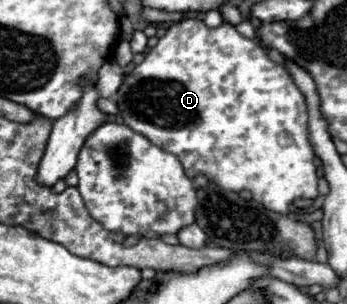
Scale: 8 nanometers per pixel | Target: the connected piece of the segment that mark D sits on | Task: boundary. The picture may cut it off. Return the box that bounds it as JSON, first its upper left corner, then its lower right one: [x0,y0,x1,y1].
[117,18,317,214]

